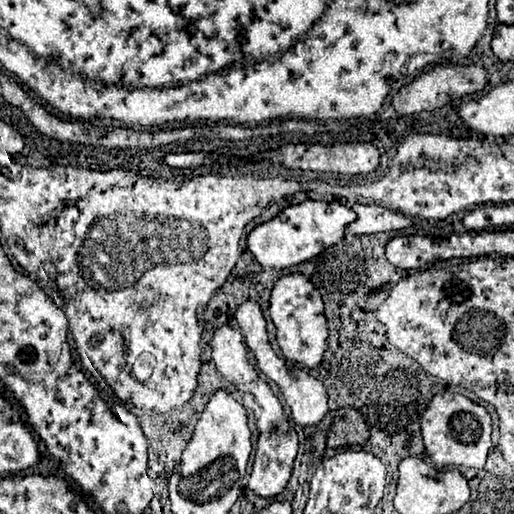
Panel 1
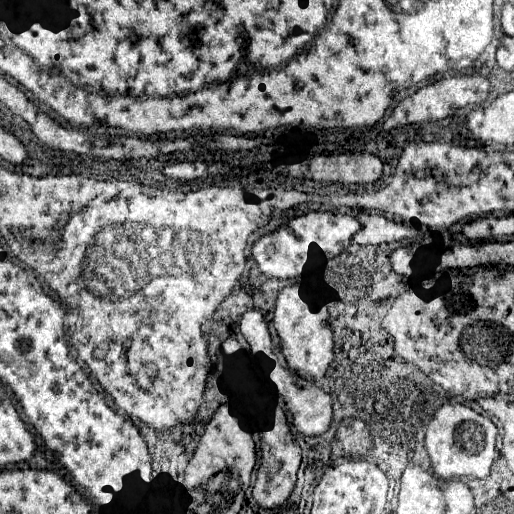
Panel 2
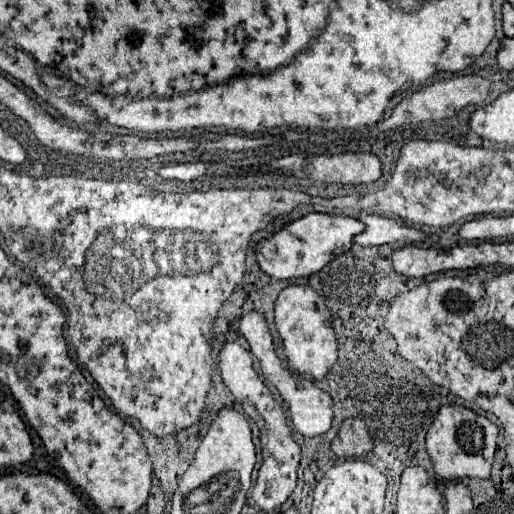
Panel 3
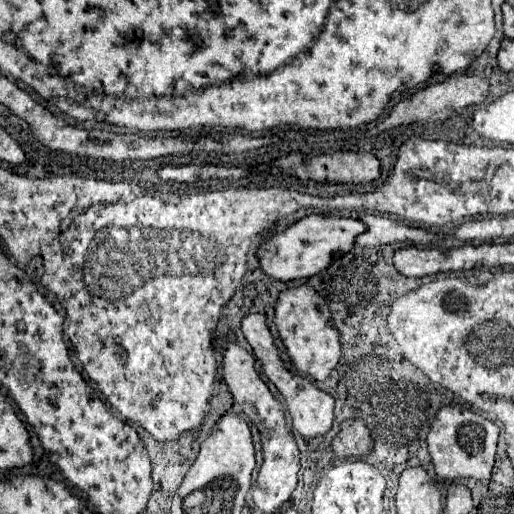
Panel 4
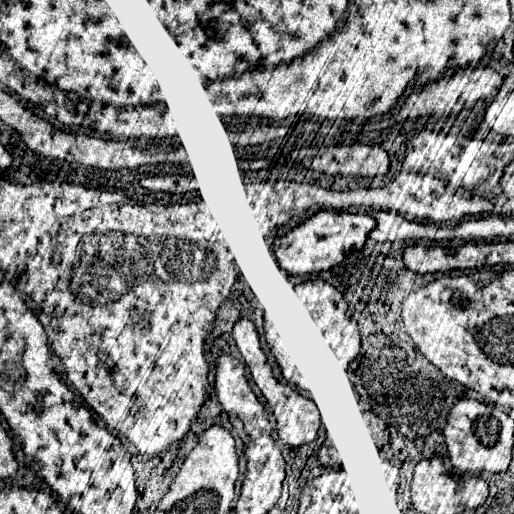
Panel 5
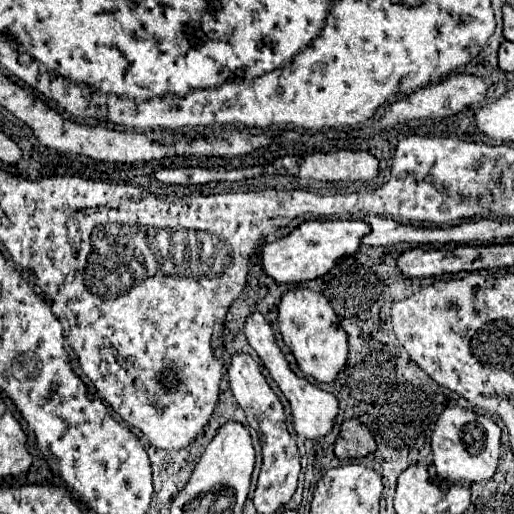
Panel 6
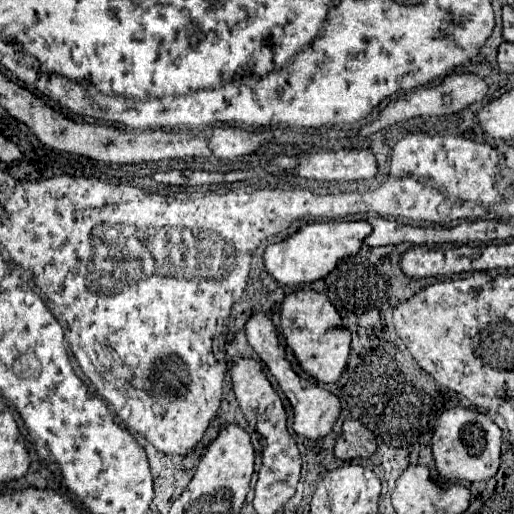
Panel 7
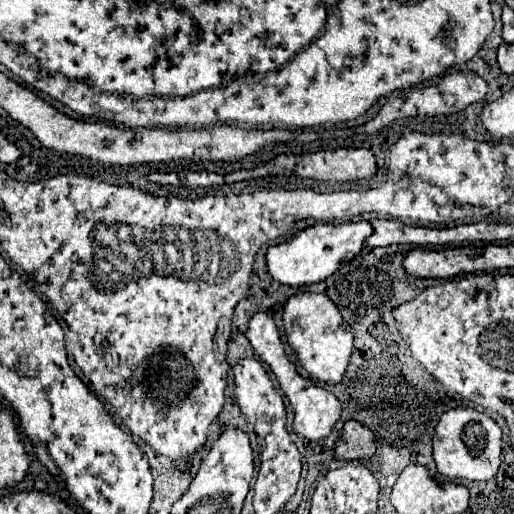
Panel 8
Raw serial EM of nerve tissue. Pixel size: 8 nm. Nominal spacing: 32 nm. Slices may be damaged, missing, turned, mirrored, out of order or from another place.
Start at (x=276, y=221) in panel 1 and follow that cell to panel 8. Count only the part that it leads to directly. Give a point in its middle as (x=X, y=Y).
(x=313, y=254)

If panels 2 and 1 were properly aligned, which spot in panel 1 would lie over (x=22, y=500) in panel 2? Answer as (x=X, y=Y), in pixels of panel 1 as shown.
(x=25, y=510)

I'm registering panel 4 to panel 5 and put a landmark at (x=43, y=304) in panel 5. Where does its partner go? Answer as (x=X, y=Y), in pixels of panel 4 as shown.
(x=58, y=296)

